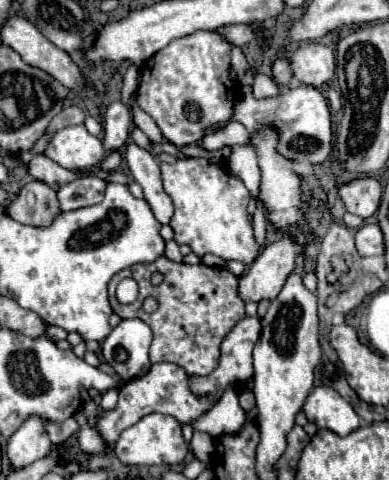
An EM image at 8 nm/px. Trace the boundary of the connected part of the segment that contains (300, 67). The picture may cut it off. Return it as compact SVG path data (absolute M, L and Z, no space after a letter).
M304 43L290 55L290 67L294 79L304 85L320 87L332 79L336 61L332 49L324 43Z

